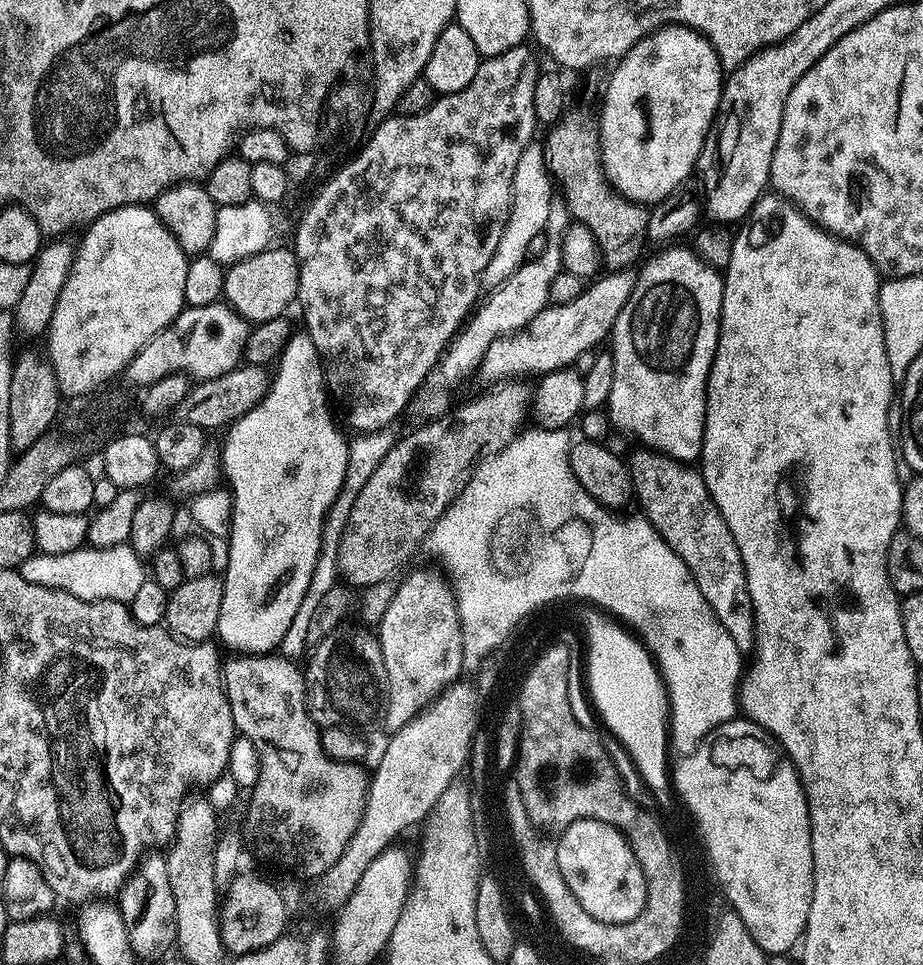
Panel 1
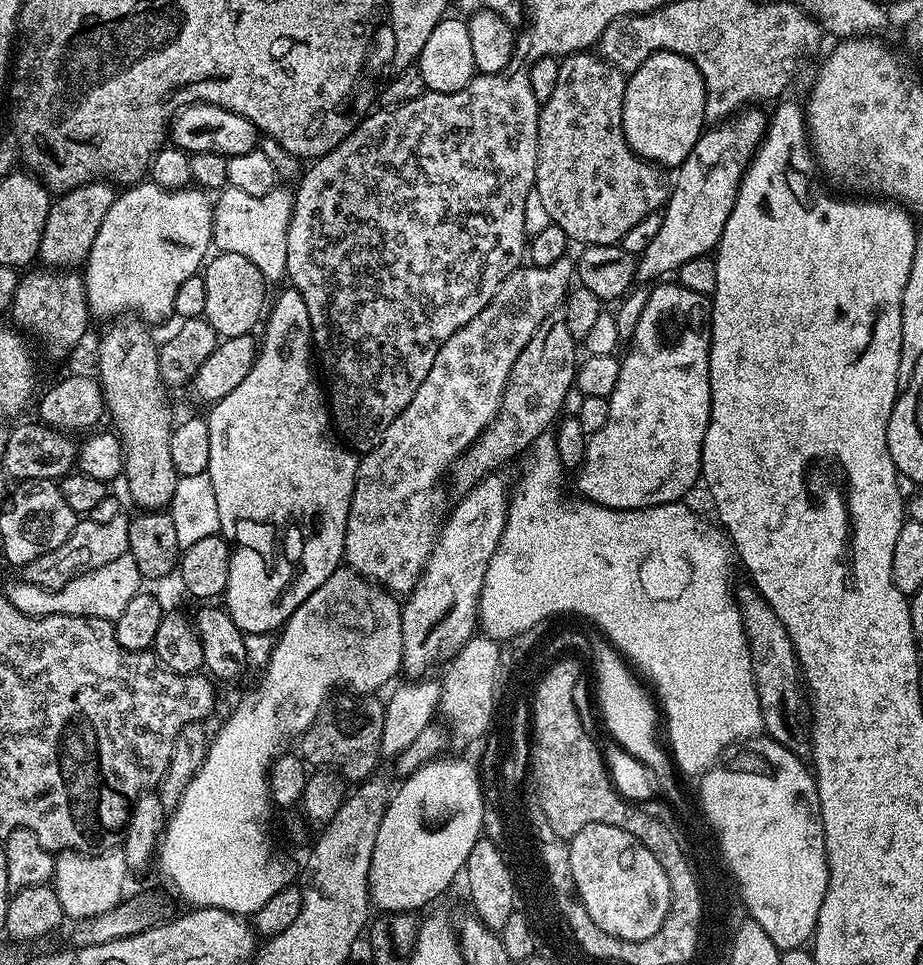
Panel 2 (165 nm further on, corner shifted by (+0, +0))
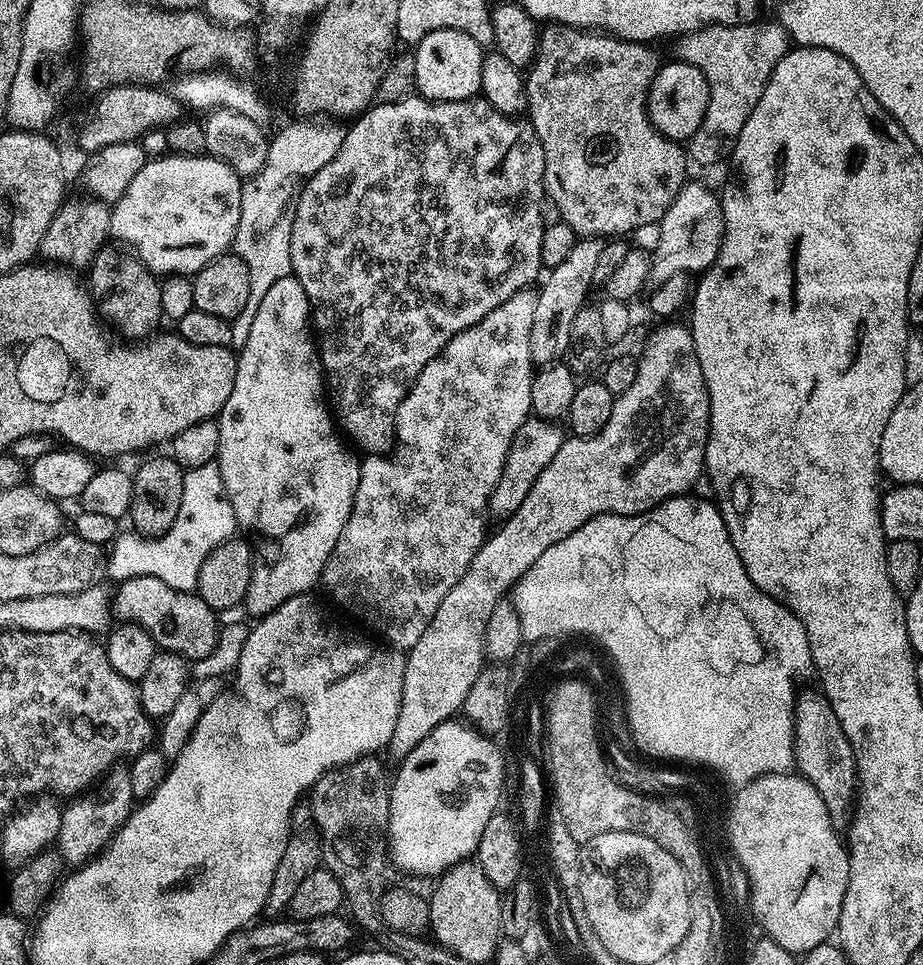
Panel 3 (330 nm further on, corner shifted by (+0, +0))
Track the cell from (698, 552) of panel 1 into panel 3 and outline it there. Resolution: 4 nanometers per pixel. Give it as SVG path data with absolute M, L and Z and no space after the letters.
M823 691L796 693L796 708L792 711L792 759L799 775L818 790L832 823L840 826L849 819L854 808L854 793L858 788L856 755L838 722L838 714L824 697Z

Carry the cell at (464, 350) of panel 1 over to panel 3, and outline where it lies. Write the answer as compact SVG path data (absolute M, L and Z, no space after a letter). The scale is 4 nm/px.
M529 286L518 290L502 306L490 310L482 322L462 330L448 345L446 345L433 360L418 374L418 378L408 391L406 399L400 403L396 411L396 445L391 454L368 454L363 457L358 478L358 490L356 501L352 507L350 518L342 530L342 538L338 538L338 546L324 567L322 577L323 587L328 587L328 592L344 608L349 608L356 616L361 616L372 628L377 628L383 639L391 647L397 650L407 650L422 638L426 626L430 626L430 618L434 618L434 610L438 610L438 602L458 586L458 578L466 574L474 554L484 545L486 531L484 532L484 516L489 515L488 500L492 497L492 491L496 489L498 478L502 474L502 466L506 462L506 454L510 450L510 442L514 434L522 426L522 422L530 419L532 403L530 402L530 390L534 365L530 354L530 329L534 327L534 313L538 307L538 291Z

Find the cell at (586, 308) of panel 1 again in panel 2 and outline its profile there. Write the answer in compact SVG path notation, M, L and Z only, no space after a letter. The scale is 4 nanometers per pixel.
M745 106L734 118L719 126L709 127L694 150L690 150L688 157L675 169L668 202L662 209L661 225L636 261L637 281L659 281L667 277L664 276L667 272L668 275L675 273L682 262L709 255L719 244L726 218L730 218L730 210L736 201L744 169L768 129L768 116L760 108L763 107Z

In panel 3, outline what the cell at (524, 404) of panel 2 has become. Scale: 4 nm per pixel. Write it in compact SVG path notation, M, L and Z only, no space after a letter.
M596 238L577 239L574 250L570 250L568 257L560 265L551 268L543 277L544 288L541 287L538 291L538 307L534 313L534 327L530 329L530 354L533 365L555 364L567 353L570 342L570 322L574 322L574 314L578 314L580 307L589 299L588 287L593 287L594 284L592 275L601 245L601 241Z

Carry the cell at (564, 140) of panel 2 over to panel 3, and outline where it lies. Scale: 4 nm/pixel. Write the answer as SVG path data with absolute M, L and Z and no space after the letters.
M549 23L545 28L548 29L540 32L540 51L526 72L526 112L542 142L544 191L547 199L552 200L554 206L558 206L561 221L574 229L580 238L624 238L629 235L627 232L636 232L639 228L650 227L651 224L652 227L659 225L666 210L670 210L670 202L678 198L678 190L682 190L689 179L690 157L677 141L667 140L648 118L648 88L658 71L656 56L648 49L651 47L644 42L619 40L611 34L597 34L592 30L572 28L568 24Z

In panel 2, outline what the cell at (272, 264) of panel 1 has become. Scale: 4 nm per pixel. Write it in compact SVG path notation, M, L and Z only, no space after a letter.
M216 252L203 265L202 275L206 282L206 310L203 319L214 326L217 337L249 335L253 331L252 327L261 323L266 312L266 281L258 266L250 262L250 258L242 258L242 254Z

